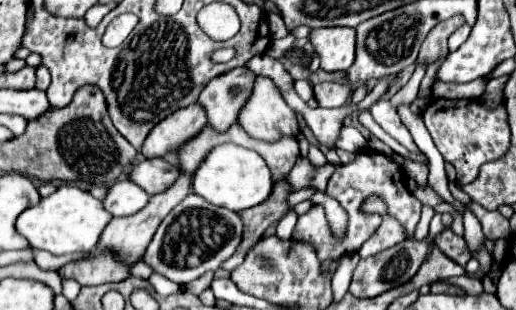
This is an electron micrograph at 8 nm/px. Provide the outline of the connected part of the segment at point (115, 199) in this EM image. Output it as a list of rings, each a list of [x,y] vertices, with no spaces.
[[[119,180],[109,188],[109,194],[103,204],[113,216],[131,216],[137,210],[143,210],[149,198],[151,196],[145,194],[145,190],[139,190],[135,182]]]

